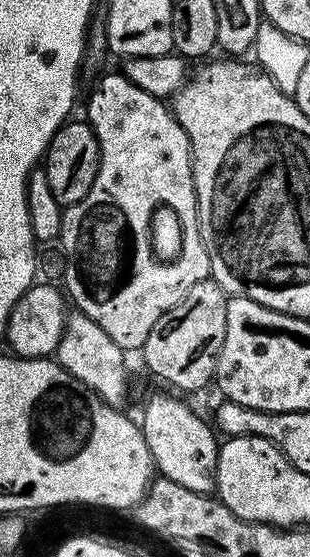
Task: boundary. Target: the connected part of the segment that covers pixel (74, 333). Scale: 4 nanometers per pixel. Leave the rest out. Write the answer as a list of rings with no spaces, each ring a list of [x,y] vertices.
[[[78,313],[68,314],[67,323],[61,333],[61,341],[57,345],[54,358],[65,368],[77,381],[81,381],[88,391],[97,392],[110,407],[122,408],[127,399],[127,363],[125,352],[119,348],[89,317]]]

